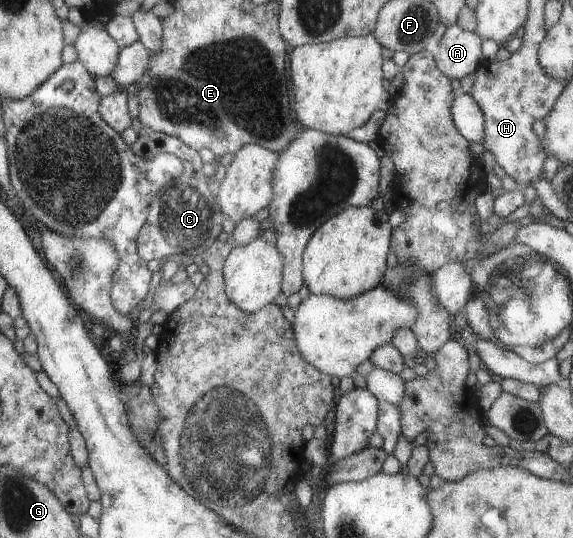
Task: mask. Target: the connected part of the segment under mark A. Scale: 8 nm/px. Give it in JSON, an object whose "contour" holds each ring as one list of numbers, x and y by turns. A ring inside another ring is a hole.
{"contour":[[455,23,444,30,439,42,434,44,432,52,438,69,448,79,459,80,471,74,473,70,478,69,481,60,485,60,481,56,479,37,473,31,461,30]]}

